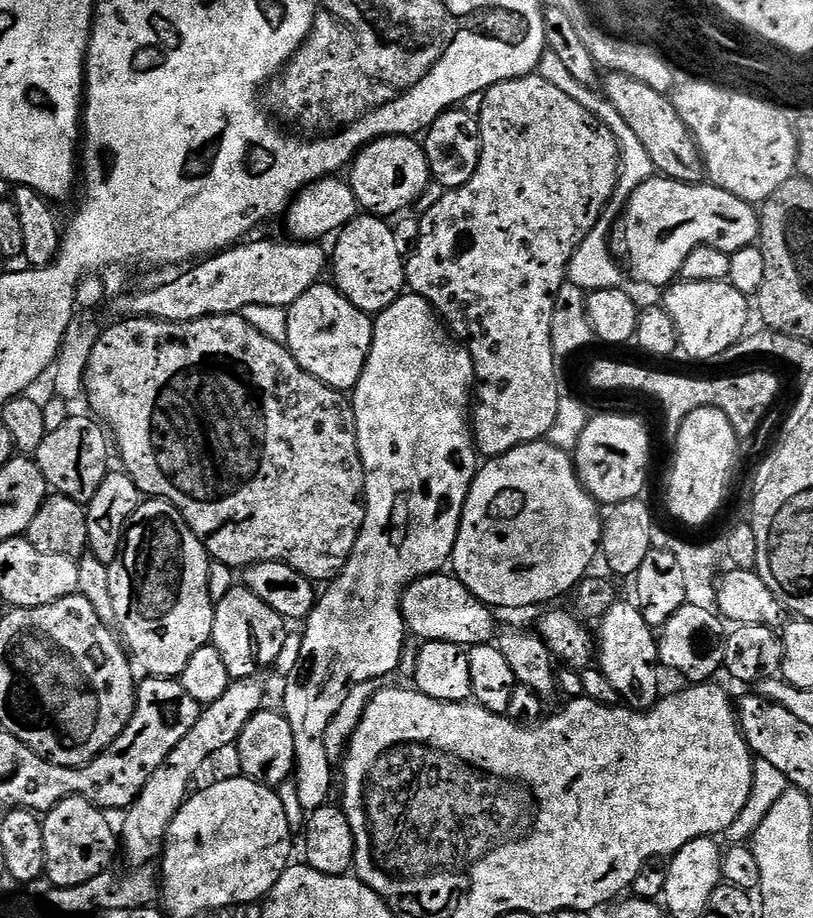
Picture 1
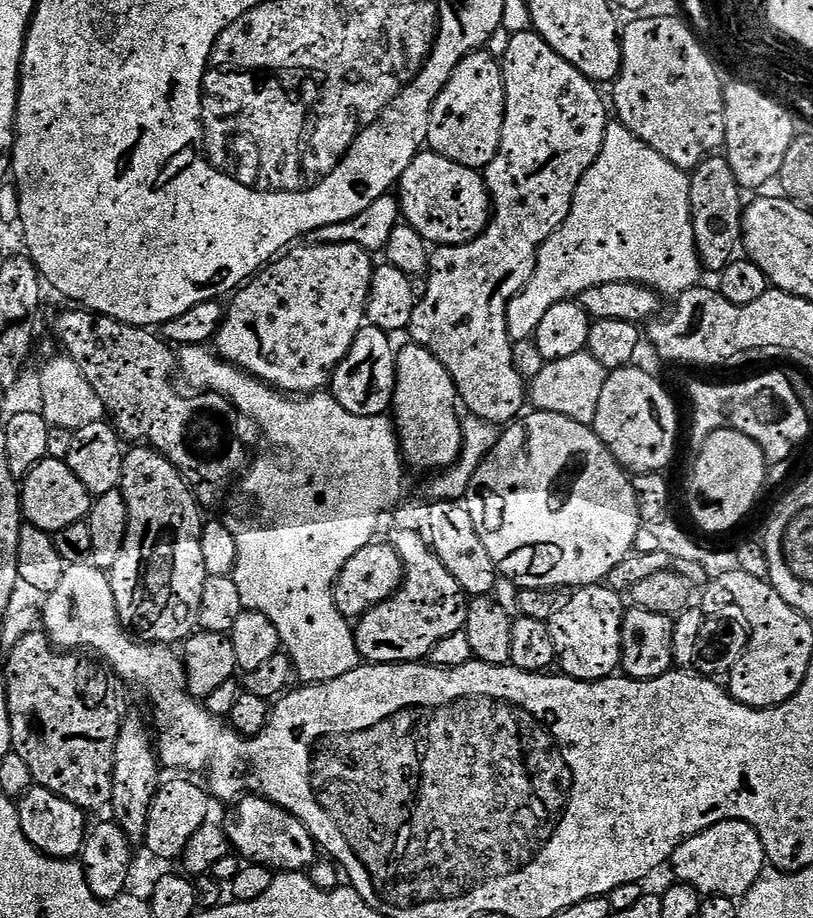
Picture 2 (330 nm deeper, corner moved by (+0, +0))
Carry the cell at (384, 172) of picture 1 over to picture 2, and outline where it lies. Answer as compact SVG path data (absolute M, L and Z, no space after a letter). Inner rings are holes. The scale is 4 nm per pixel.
M421 150L406 166L398 199L403 219L432 246L469 244L483 234L490 219L490 197L483 175L431 150Z

